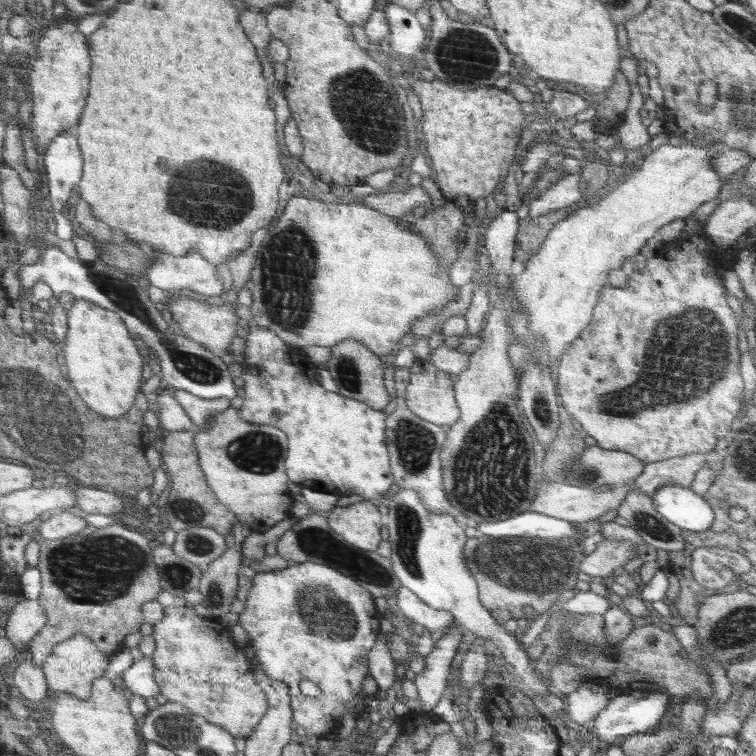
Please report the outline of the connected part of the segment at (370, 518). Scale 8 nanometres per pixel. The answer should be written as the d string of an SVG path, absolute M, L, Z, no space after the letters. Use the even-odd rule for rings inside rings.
M364 500L336 506L325 515L329 527L358 549L376 551L379 547L382 514L376 510L374 502Z

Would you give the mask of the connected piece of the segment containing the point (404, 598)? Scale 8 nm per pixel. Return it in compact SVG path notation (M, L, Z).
M400 587L397 596L397 606L408 622L412 622L417 629L427 628L430 632L440 628L448 628L456 624L450 612L430 608L406 587Z

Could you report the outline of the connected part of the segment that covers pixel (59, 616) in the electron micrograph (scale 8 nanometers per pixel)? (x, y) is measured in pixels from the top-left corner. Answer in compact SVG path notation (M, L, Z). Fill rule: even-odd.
M114 523L112 526L99 528L94 530L94 532L92 532L92 530L88 530L88 532L82 531L80 534L75 534L69 536L68 538L60 540L45 539L44 542L41 543L42 556L38 566L43 572L43 594L41 602L44 609L48 611L48 624L31 643L31 653L38 666L43 666L47 663L50 656L54 654L53 652L57 646L79 635L91 637L96 642L96 645L100 646L104 652L111 656L114 652L118 652L118 650L120 650L120 646L125 644L126 636L130 636L130 634L137 632L141 633L144 624L148 620L148 618L144 615L144 607L152 603L152 600L157 600L158 594L164 591L163 575L162 572L160 572L159 565L156 564L155 561L155 539L156 533L150 529L138 526L131 527L122 523Z

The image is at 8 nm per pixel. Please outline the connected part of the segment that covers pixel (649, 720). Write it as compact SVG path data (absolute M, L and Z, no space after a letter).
M636 690L628 694L620 694L608 701L608 704L593 718L591 735L596 740L617 744L628 736L652 732L657 728L660 718L666 714L671 698L671 694L665 690Z

